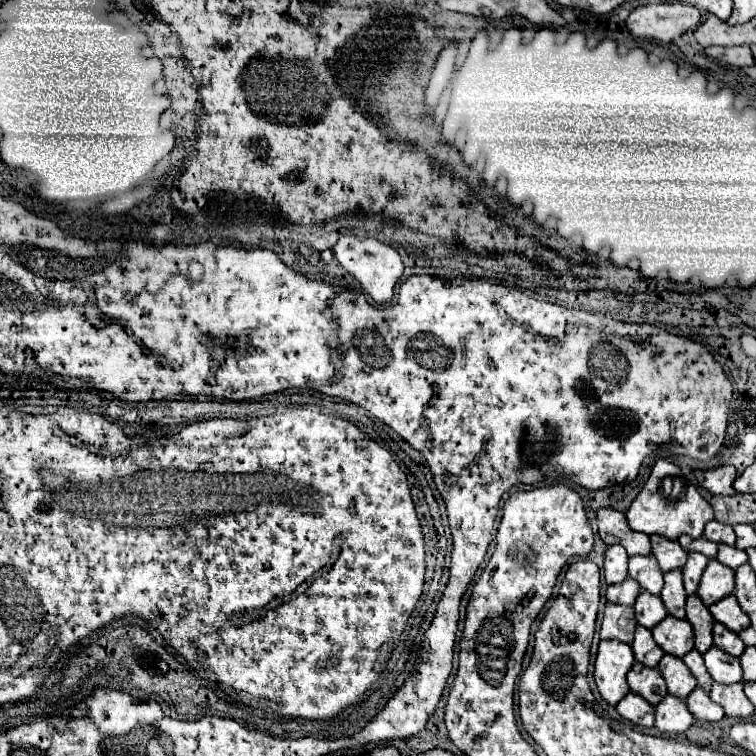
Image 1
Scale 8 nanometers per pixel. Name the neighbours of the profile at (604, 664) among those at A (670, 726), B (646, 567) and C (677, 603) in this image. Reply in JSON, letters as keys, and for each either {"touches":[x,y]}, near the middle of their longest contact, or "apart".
{"A":"apart","B":"apart","C":"apart"}

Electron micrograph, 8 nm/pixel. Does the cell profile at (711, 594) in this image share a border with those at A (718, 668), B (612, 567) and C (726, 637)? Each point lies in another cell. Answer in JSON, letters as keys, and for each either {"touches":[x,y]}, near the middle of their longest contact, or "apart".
{"A":"apart","B":"apart","C":"apart"}

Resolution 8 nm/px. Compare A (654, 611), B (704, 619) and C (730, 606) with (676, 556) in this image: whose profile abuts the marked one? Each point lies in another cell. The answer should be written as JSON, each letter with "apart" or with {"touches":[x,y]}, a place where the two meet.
{"A":"apart","B":"apart","C":"apart"}

